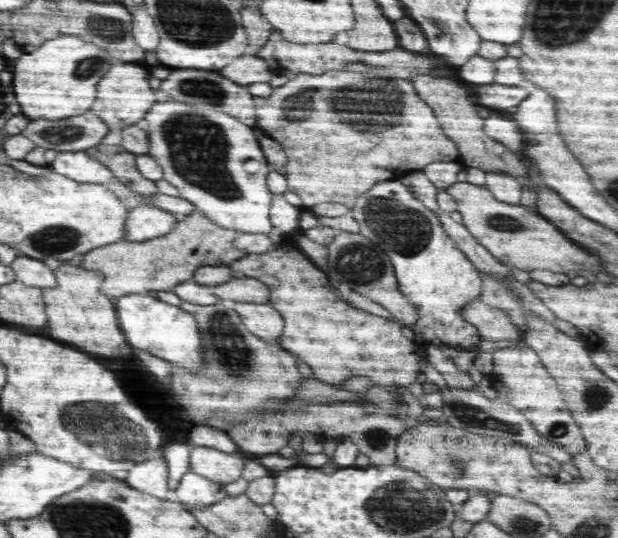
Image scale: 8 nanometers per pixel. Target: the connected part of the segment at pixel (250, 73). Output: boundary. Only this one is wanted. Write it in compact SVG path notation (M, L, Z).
M238 57L224 69L220 69L220 75L226 79L232 79L238 85L250 85L250 83L268 83L272 73L268 65L260 57Z

